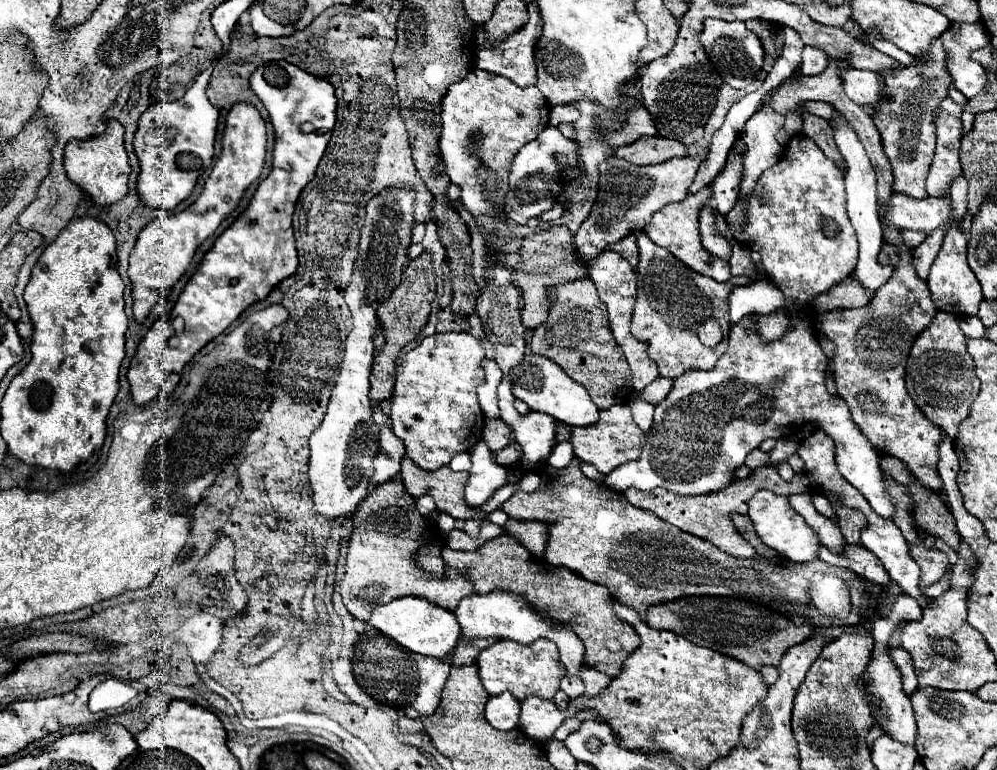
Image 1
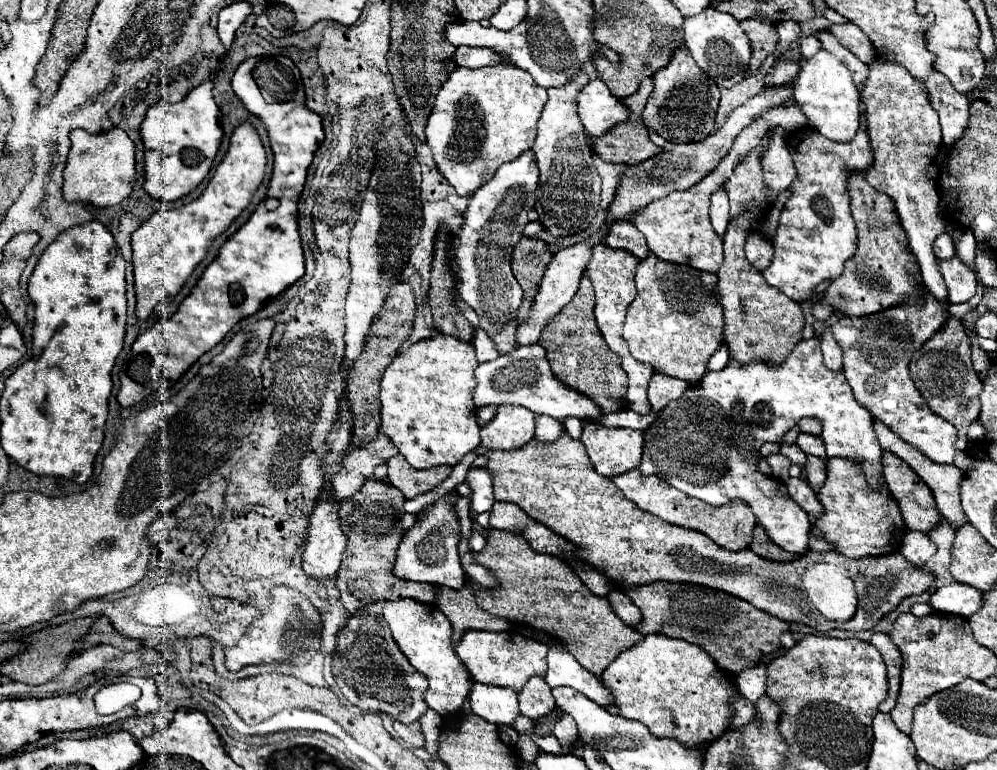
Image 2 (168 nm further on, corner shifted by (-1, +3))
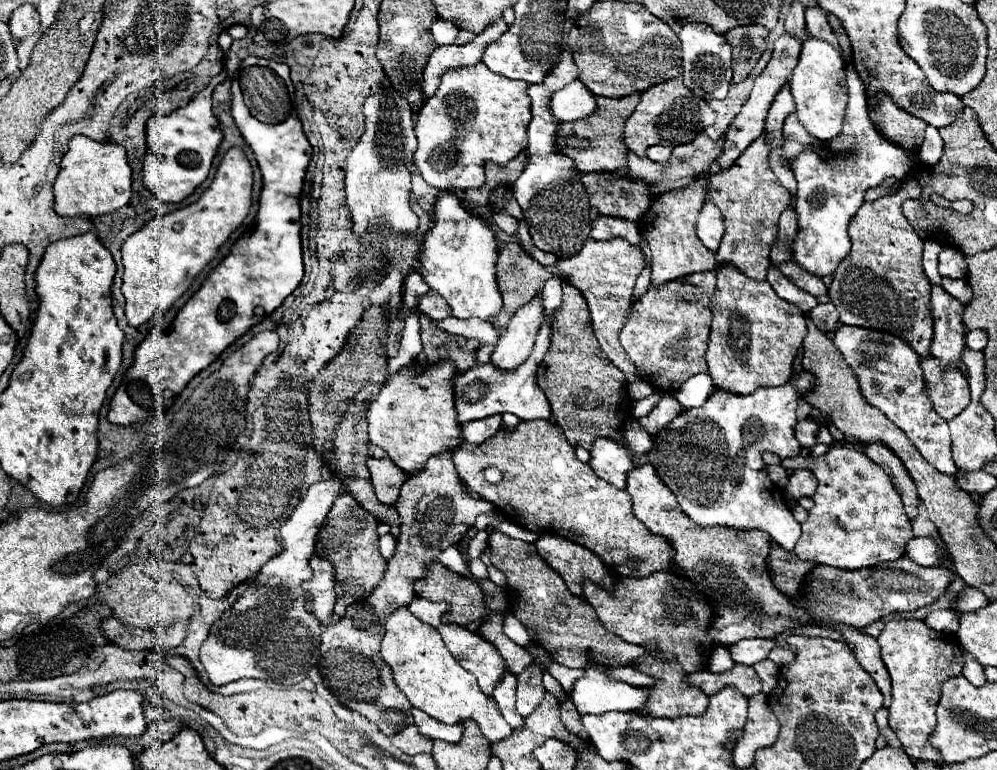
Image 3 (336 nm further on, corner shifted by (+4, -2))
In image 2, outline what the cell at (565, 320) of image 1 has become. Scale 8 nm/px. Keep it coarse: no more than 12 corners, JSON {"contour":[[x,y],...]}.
{"contour":[[577,294],[539,344],[553,374],[601,412],[627,408],[627,372],[595,326],[595,296]]}

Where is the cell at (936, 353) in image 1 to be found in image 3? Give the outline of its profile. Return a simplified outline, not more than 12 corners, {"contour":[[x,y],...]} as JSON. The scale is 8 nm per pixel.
{"contour":[[922,359],[928,395],[940,417],[952,419],[970,403],[956,367]]}

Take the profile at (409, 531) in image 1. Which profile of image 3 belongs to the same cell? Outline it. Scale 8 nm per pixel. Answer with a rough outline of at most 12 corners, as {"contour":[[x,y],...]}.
{"contour":[[352,495],[334,501],[314,553],[334,565],[334,613],[384,577],[378,519]]}

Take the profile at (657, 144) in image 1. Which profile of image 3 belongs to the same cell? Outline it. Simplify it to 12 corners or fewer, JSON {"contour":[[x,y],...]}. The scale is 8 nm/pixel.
{"contour":[[640,93],[596,97],[580,123],[558,123],[558,151],[580,173],[626,165],[624,121]]}

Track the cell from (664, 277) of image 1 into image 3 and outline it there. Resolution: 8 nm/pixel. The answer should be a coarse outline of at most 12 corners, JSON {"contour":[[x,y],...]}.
{"contour":[[716,271],[650,287],[620,343],[676,393],[708,371]]}

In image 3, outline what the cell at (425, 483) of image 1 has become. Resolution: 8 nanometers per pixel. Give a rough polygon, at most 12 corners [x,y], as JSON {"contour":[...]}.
{"contour":[[386,459],[366,461],[376,499],[394,505],[408,475]]}

